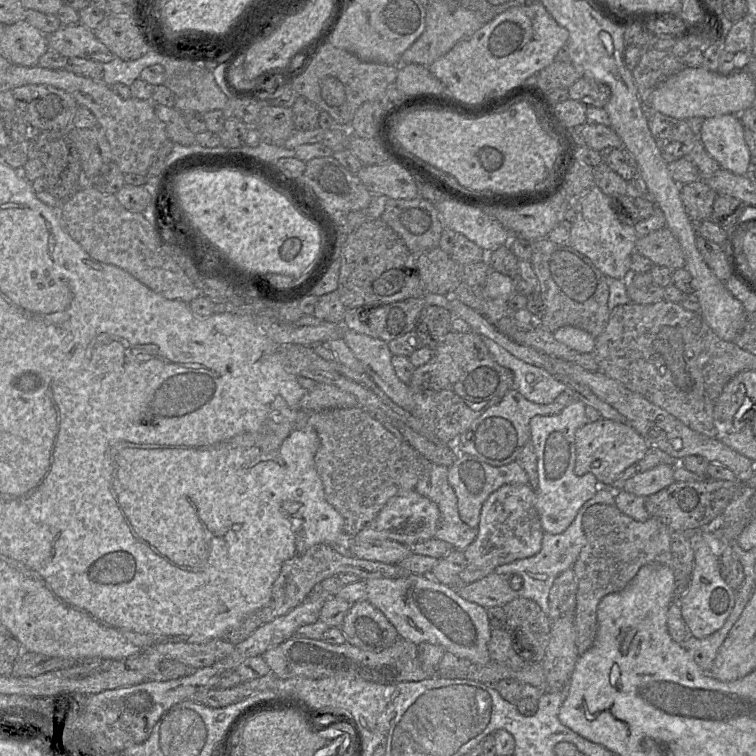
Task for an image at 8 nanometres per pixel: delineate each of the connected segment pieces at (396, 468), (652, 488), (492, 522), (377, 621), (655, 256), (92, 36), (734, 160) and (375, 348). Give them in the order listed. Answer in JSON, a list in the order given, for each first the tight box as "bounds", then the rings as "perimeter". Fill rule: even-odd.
[{"bounds":[308,406,424,541],"perimeter":[[[360,406],[310,412],[308,423],[319,438],[315,466],[323,483],[325,498],[344,518],[344,534],[348,541],[374,520],[389,498],[414,490],[423,474],[424,458]]]},{"bounds":[623,464,675,498],"perimeter":[[[660,464],[649,470],[630,477],[623,485],[623,490],[646,498],[671,485],[674,480],[675,465]]]},{"bounds":[459,484,544,586],"perimeter":[[[529,484],[504,485],[489,495],[481,509],[477,537],[462,551],[466,567],[460,573],[459,586],[480,580],[500,565],[532,557],[541,550],[544,531],[535,498],[535,491]]]},{"bounds":[340,600,400,652],"perimeter":[[[367,600],[352,604],[340,629],[346,642],[371,652],[381,652],[400,638],[386,616]]]},{"bounds":[635,227,685,271],"perimeter":[[[667,227],[639,237],[635,251],[648,258],[654,266],[665,267],[672,271],[685,267],[682,248]]]},{"bounds":[46,23,114,63],"perimeter":[[[81,23],[62,25],[55,32],[46,35],[49,49],[62,56],[80,57],[100,63],[108,63],[114,54],[97,38],[95,31]]]},{"bounds":[699,114,752,175],"perimeter":[[[736,114],[706,118],[699,140],[722,169],[746,175],[752,156],[745,142],[744,130],[739,115]]]},{"bounds":[342,330,413,412],"perimeter":[[[345,330],[342,339],[364,365],[365,372],[374,383],[394,403],[409,412],[413,411],[412,393],[408,385],[395,374],[388,343],[353,330]]]}]

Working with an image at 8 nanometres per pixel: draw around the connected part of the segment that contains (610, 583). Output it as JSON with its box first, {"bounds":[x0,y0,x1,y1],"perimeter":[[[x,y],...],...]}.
{"bounds":[572,504,673,654],"perimeter":[[[594,504],[584,513],[582,519],[586,544],[575,560],[572,570],[577,581],[576,607],[574,611],[575,644],[577,652],[584,654],[593,644],[597,633],[597,606],[606,595],[619,592],[634,578],[638,570],[645,564],[660,563],[673,569],[671,556],[671,530],[654,517],[639,522],[623,514],[615,505]]]}

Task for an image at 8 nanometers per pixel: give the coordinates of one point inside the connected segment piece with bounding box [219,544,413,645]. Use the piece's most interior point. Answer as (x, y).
(299, 578)

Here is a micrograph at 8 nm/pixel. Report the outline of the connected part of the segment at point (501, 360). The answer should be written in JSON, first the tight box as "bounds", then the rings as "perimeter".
{"bounds":[482,337,567,404],"perimeter":[[[482,337],[483,342],[488,348],[494,360],[501,366],[510,369],[514,375],[513,389],[521,393],[527,400],[536,404],[550,404],[562,392],[567,390],[567,387],[562,382],[558,381],[553,375],[545,369],[530,365],[512,355],[505,348],[498,345],[495,341]]]}

